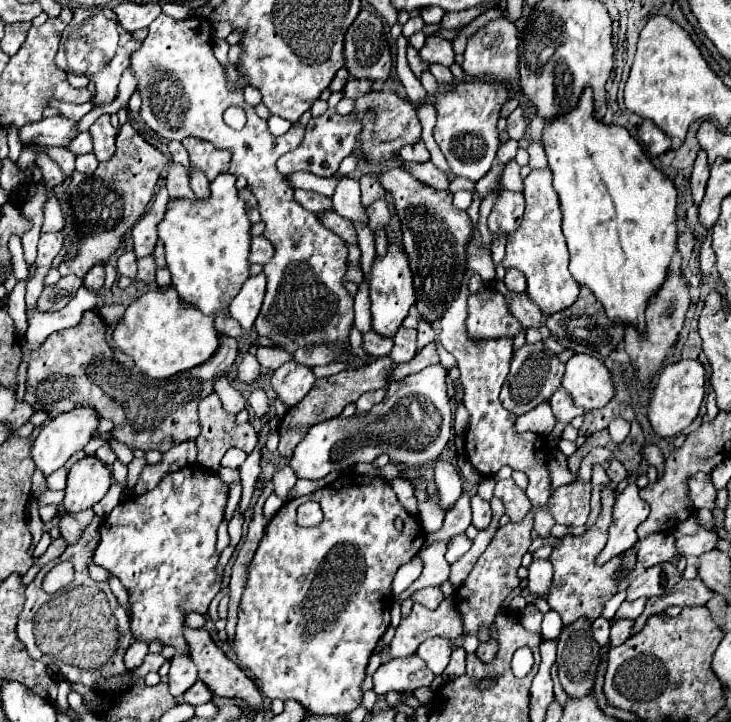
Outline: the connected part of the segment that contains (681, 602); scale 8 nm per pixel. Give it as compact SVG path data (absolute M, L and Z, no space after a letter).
M682 579L676 587L672 587L668 593L650 597L646 603L644 613L636 619L632 633L640 631L644 627L644 623L648 621L650 615L654 613L662 613L666 607L670 605L678 605L678 607L694 607L694 605L706 605L710 599L714 597L714 593L700 581L700 579Z

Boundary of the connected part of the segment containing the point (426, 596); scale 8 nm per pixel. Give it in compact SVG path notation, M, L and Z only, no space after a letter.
M428 587L428 589L420 589L416 595L412 595L412 599L428 609L436 609L440 605L440 601L444 599L444 595L440 597L440 587Z

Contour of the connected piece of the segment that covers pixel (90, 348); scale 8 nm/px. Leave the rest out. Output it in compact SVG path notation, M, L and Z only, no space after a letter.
M92 311L84 313L80 325L72 329L62 329L60 333L52 333L46 343L38 351L24 353L24 361L28 361L28 381L26 381L26 395L24 401L30 403L36 411L46 413L64 413L72 411L80 405L92 405L98 409L98 417L114 421L114 439L128 445L130 449L142 449L142 451L168 451L176 443L182 443L186 439L196 439L200 435L200 423L198 423L198 403L208 397L214 391L214 379L220 373L226 373L238 353L236 339L222 335L218 351L210 357L208 363L202 363L198 367L192 367L190 371L172 375L168 379L152 379L142 373L130 371L122 363L118 365L114 361L114 353L106 341L106 329L108 325L102 321L102 317Z

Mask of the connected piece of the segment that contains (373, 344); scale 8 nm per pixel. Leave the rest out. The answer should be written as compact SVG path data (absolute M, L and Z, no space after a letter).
M374 331L364 335L364 349L374 359L390 355L392 347L394 347L394 339L392 337L382 337L380 333L374 333Z

